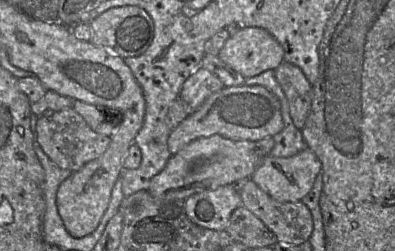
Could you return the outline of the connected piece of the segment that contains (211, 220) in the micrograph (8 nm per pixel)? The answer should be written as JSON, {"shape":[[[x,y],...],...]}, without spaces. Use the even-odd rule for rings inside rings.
{"shape":[[[225,185],[194,194],[184,203],[190,221],[203,228],[224,231],[232,212],[242,206],[242,199],[234,185]]]}

